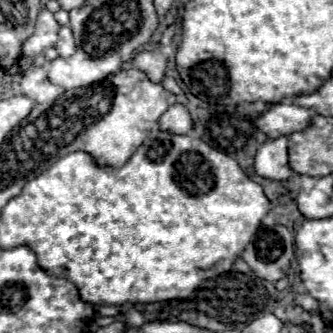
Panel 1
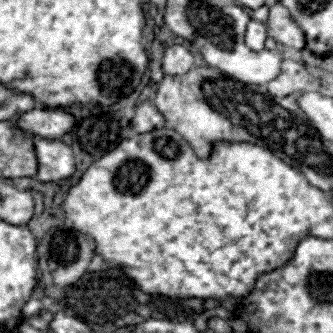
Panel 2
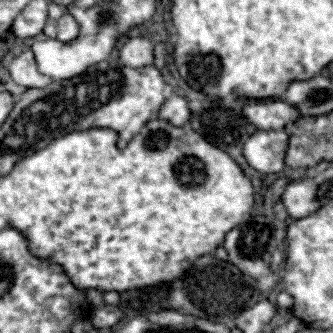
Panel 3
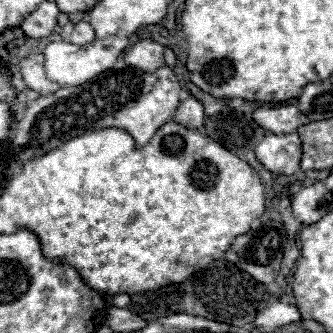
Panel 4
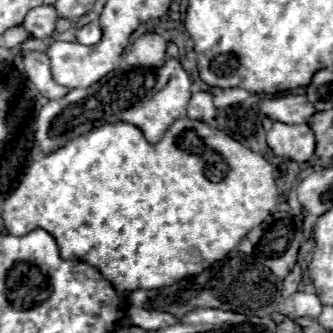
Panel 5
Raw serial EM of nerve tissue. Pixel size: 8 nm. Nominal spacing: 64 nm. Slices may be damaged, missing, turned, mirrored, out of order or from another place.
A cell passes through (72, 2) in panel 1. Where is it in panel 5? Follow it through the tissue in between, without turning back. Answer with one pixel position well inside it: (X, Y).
(74, 0)

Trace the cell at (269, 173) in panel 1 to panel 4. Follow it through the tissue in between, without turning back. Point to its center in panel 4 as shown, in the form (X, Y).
(281, 154)

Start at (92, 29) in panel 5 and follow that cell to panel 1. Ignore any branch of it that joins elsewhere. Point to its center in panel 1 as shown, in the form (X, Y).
(66, 46)

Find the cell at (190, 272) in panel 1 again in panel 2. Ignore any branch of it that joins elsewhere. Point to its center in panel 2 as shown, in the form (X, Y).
(184, 228)

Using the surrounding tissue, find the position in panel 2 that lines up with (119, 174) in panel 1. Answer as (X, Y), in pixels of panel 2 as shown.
(209, 172)

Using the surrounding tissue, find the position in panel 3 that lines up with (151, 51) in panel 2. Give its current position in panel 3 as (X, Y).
(168, 45)

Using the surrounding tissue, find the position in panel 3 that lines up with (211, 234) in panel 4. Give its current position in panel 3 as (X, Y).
(199, 228)

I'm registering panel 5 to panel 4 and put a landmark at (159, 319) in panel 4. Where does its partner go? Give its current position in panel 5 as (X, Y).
(178, 317)

